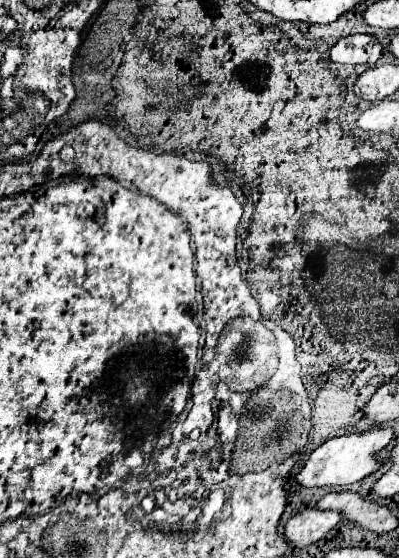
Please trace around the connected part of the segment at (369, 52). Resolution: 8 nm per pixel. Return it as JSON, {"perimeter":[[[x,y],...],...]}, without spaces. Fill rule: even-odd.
{"perimeter":[[[354,34],[340,38],[330,48],[330,60],[342,64],[374,64],[382,54],[380,42],[370,34]]]}

